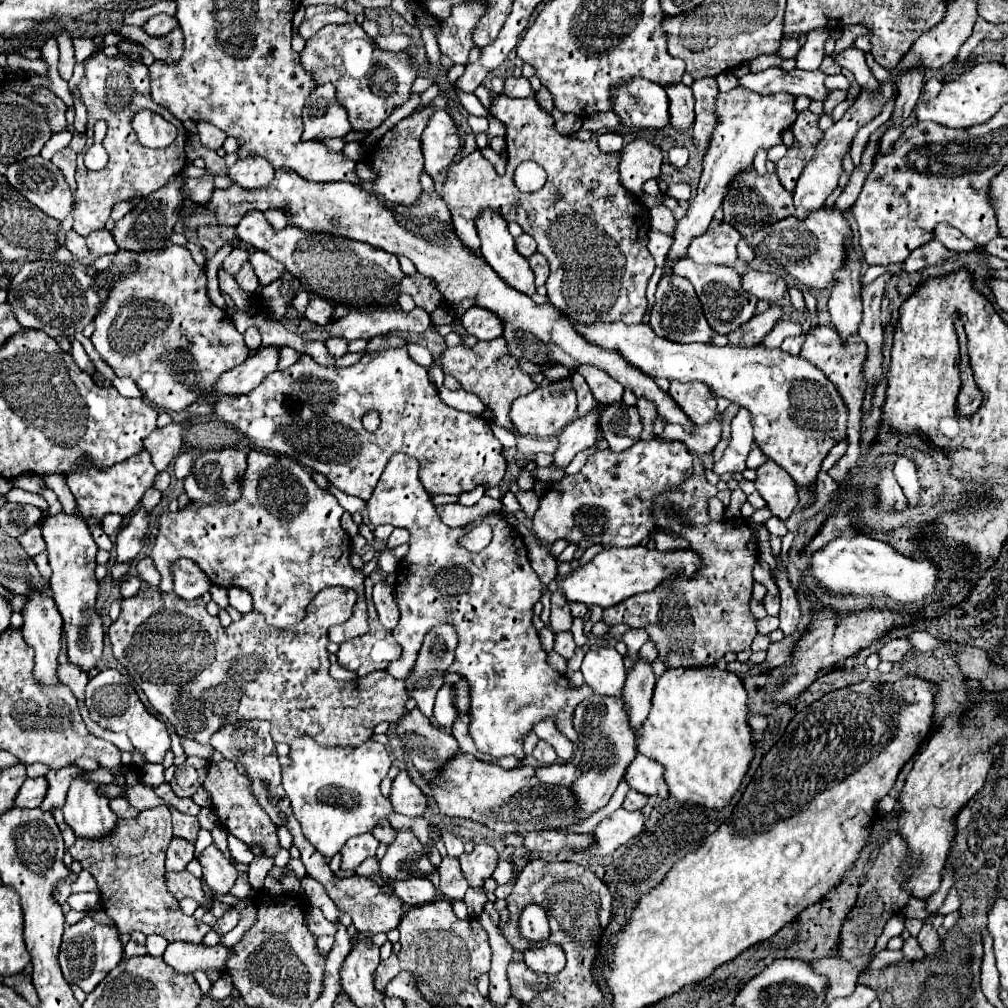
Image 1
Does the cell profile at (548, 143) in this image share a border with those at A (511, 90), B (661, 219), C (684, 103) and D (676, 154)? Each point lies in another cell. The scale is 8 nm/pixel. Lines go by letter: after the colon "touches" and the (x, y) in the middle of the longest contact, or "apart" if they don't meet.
A: touches (517, 98)
B: touches (649, 219)
C: apart
D: apart

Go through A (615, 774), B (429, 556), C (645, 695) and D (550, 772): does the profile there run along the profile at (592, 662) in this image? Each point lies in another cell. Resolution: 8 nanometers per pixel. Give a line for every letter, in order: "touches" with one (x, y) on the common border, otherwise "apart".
A: touches (607, 695)
B: touches (589, 686)
C: touches (624, 682)
D: apart

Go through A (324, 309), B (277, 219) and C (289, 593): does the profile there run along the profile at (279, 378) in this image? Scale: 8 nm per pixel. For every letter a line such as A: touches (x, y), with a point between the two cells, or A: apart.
A: apart
B: apart
C: touches (285, 456)

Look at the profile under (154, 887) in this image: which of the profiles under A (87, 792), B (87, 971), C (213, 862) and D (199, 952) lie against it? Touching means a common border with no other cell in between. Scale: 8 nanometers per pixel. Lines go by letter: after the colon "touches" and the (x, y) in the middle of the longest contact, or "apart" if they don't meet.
A: touches (100, 838)
B: touches (117, 929)
C: apart
D: touches (184, 941)

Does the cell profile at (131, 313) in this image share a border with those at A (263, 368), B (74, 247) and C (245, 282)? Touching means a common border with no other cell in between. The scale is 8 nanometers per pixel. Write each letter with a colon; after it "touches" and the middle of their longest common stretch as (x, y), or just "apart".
A: touches (228, 370)
B: apart
C: apart

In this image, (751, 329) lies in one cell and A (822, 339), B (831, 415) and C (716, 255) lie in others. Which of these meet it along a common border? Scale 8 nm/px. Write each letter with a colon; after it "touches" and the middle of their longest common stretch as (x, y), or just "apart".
A: apart
B: touches (745, 346)
C: apart

